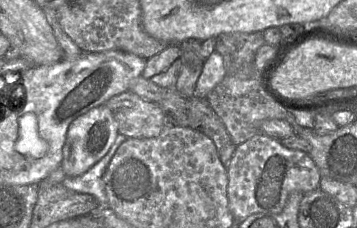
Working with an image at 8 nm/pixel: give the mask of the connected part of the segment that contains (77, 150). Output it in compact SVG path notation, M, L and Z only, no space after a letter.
M105 104L77 117L68 128L63 146L61 166L65 175L77 177L87 172L108 153L118 133L118 123Z

